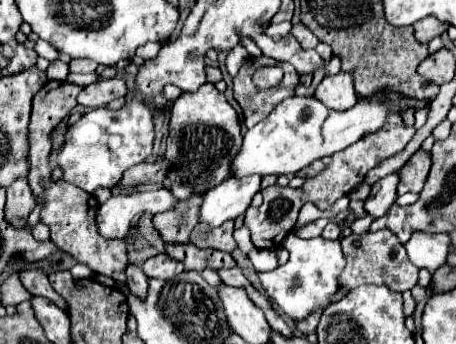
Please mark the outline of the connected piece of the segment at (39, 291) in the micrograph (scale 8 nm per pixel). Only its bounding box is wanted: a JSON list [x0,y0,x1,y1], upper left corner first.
[19,269,65,309]

